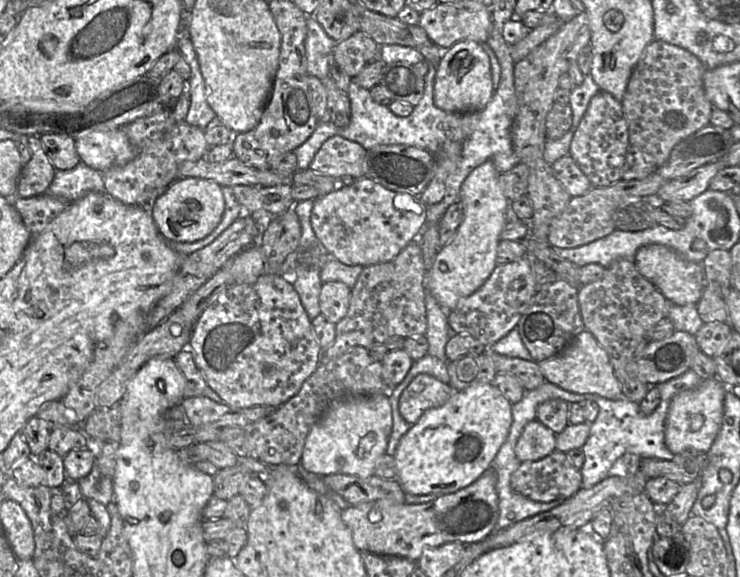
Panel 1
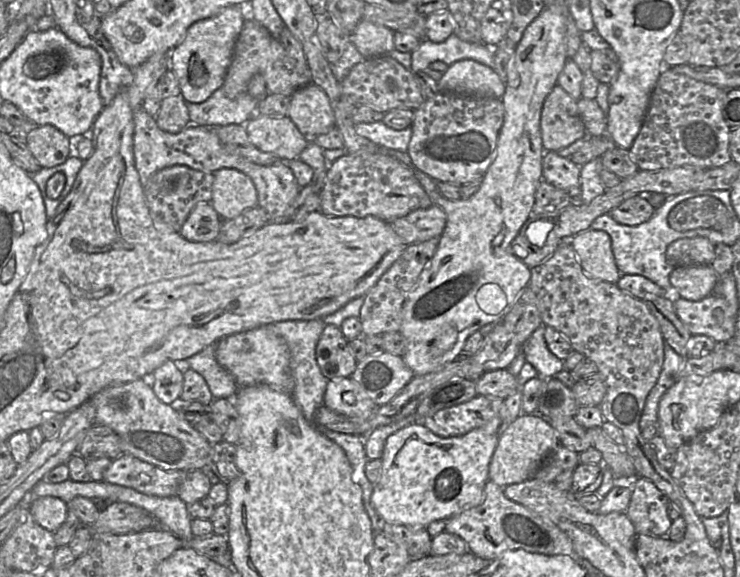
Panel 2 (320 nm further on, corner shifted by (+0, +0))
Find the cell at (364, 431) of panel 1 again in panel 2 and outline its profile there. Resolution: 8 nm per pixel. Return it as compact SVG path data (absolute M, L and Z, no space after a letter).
M352 377L330 379L324 395L324 405L337 413L360 419L368 419L381 406Z

